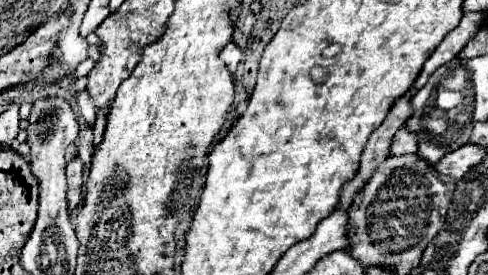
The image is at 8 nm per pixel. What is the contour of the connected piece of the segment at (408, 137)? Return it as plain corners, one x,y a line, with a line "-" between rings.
400,128
398,134
392,140
390,156
404,156
404,154
414,154
418,150
418,136
412,130

